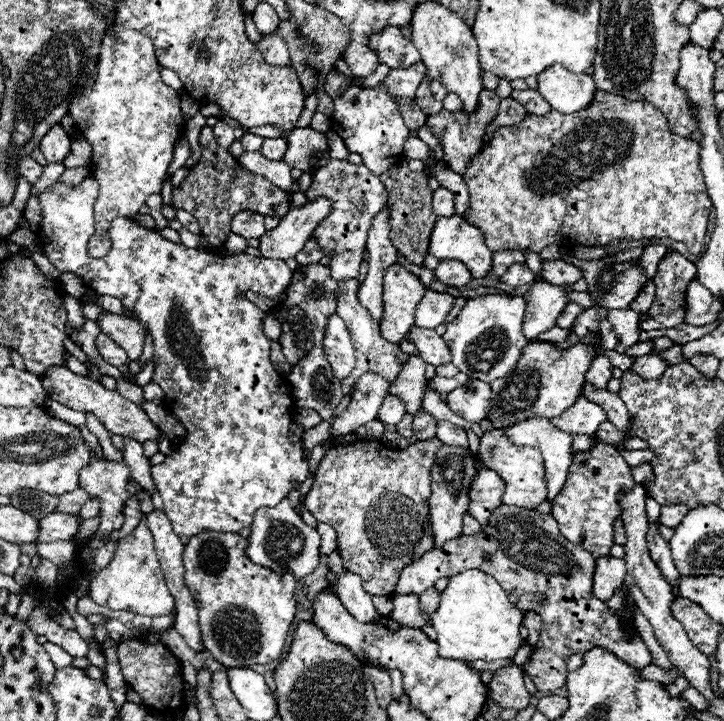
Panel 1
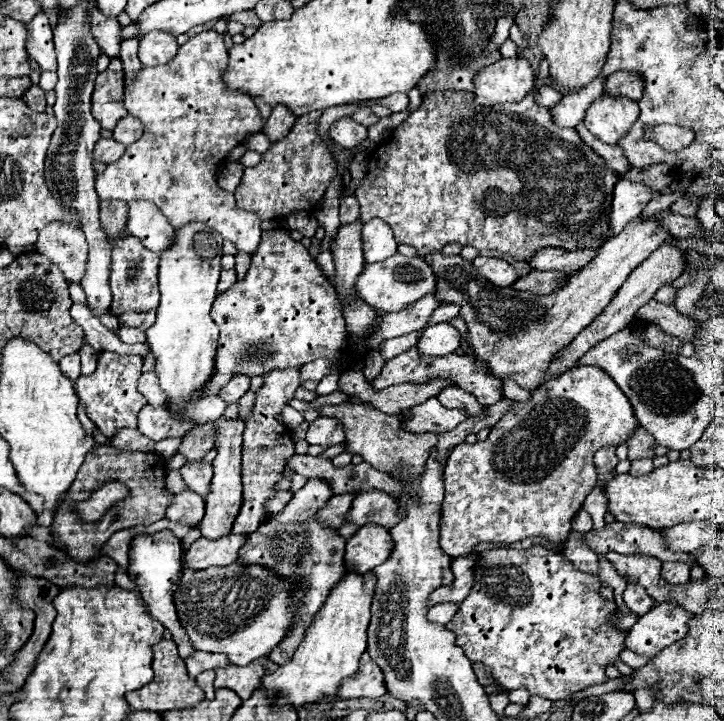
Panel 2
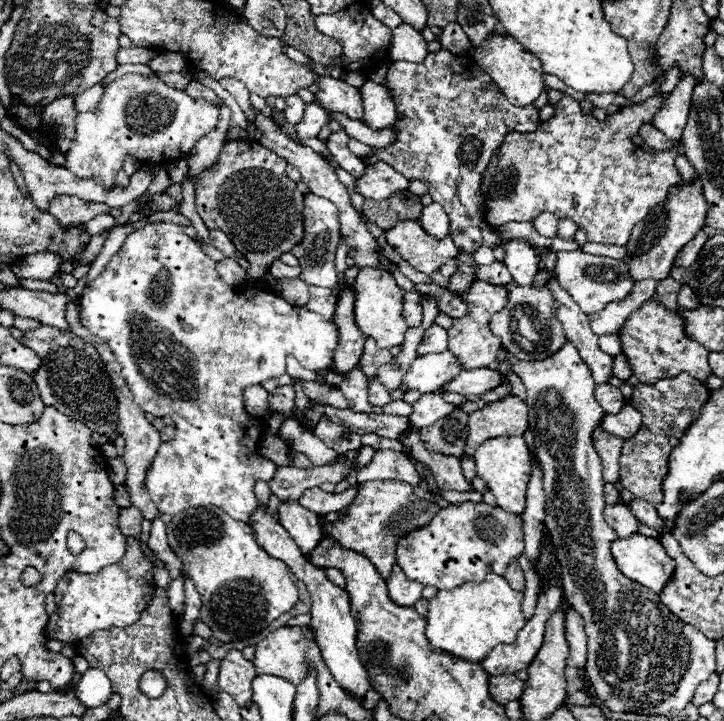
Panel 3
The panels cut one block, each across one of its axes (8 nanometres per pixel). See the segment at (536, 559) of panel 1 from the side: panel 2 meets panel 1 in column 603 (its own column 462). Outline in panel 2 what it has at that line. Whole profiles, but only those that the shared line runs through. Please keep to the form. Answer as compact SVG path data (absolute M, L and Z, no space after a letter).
M532 546L528 550L514 550L514 548L482 550L478 554L478 560L476 560L476 566L474 566L474 586L472 586L470 594L458 604L458 612L446 624L446 628L454 632L456 644L464 648L466 656L472 662L482 662L482 664L486 664L492 670L492 678L494 678L494 682L498 686L502 686L506 690L516 690L516 688L524 686L524 688L530 690L530 694L538 694L538 696L542 696L546 700L562 700L562 698L566 698L572 692L578 692L578 690L584 690L588 686L596 686L596 684L606 682L608 678L604 674L604 666L612 666L614 660L620 658L620 652L624 648L624 638L626 638L628 632L620 632L620 630L614 630L610 626L610 618L616 612L616 604L614 604L614 600L602 600L598 590L600 590L600 582L598 582L596 576L584 574L584 572L576 570L572 566L572 562L566 560L564 554L548 550L544 546Z

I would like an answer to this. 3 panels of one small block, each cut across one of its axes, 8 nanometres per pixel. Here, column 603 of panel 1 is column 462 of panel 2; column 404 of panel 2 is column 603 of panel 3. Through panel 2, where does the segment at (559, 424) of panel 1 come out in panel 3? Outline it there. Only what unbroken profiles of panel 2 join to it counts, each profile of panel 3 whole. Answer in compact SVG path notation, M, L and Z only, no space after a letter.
M626 404L618 414L606 414L600 426L604 432L608 432L612 436L628 440L640 430L642 416L638 414L638 410L634 410L630 404Z

